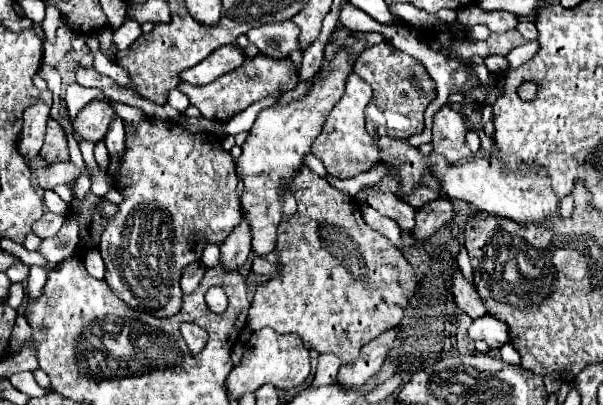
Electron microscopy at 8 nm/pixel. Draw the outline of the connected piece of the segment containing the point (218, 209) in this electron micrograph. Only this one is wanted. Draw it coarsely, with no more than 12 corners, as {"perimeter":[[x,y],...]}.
{"perimeter":[[145,118],[101,236],[105,282],[169,318],[241,222],[215,134]]}

